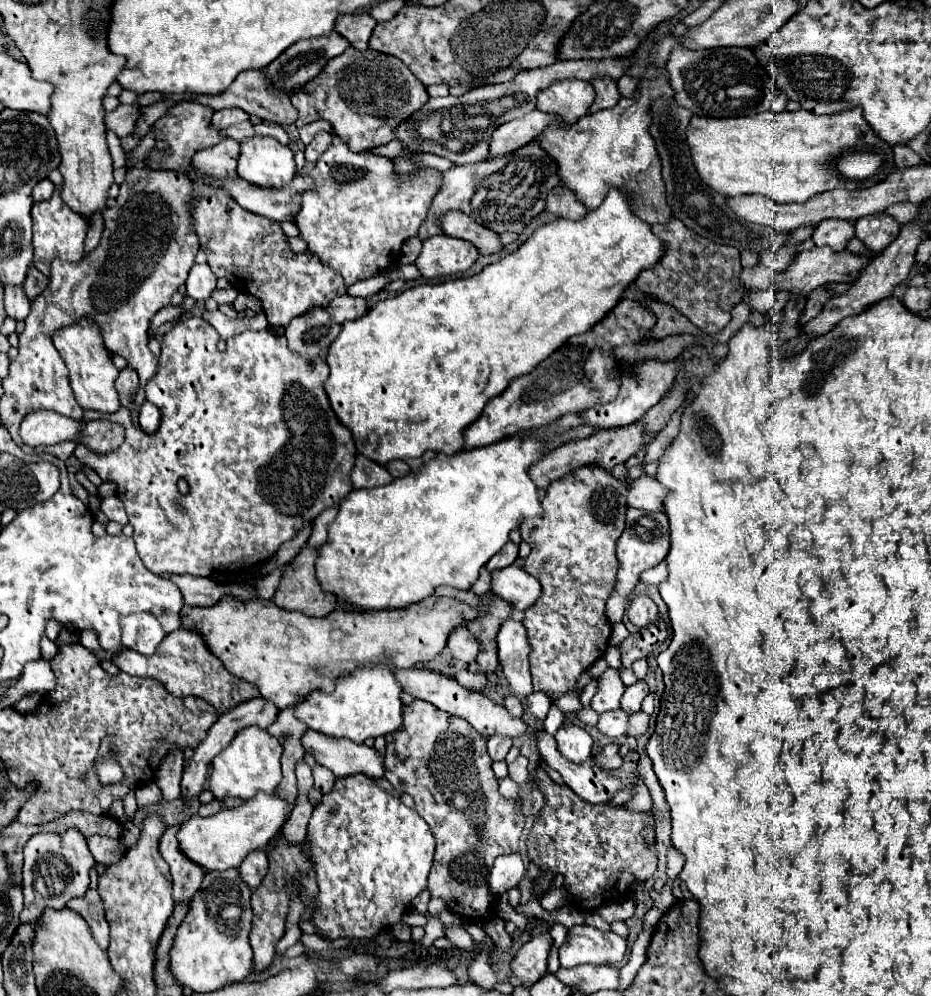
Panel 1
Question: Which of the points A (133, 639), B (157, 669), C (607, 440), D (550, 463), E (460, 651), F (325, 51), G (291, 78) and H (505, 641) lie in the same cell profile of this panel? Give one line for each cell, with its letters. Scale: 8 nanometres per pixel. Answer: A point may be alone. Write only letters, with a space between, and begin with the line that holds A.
A
B
C D
E
F G
H

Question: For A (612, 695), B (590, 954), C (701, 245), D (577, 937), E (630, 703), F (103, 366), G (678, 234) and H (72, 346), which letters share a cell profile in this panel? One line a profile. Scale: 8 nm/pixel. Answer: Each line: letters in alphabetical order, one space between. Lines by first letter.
A
B D
C G
E
F H

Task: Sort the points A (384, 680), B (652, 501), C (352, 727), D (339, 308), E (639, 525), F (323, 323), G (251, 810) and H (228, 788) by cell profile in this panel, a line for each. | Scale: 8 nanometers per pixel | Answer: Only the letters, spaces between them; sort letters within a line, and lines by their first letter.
A C
B
D
E
F
G
H

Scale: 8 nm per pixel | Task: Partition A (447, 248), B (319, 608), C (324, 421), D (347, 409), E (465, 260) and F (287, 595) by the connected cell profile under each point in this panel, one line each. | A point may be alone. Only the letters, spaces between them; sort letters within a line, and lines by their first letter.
A E
B F
C
D

